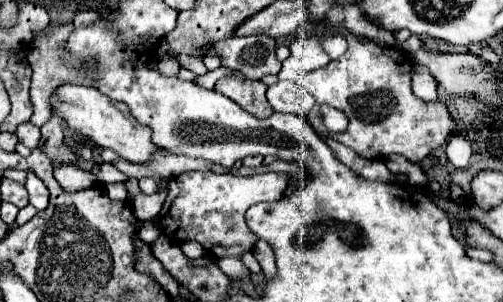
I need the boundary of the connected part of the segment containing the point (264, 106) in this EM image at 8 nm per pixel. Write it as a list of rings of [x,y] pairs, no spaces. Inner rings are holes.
[[[234,74],[220,78],[214,86],[216,92],[228,96],[256,118],[266,118],[268,114],[274,112],[266,100],[266,88],[268,86],[262,80],[250,80],[250,78],[242,80]]]

